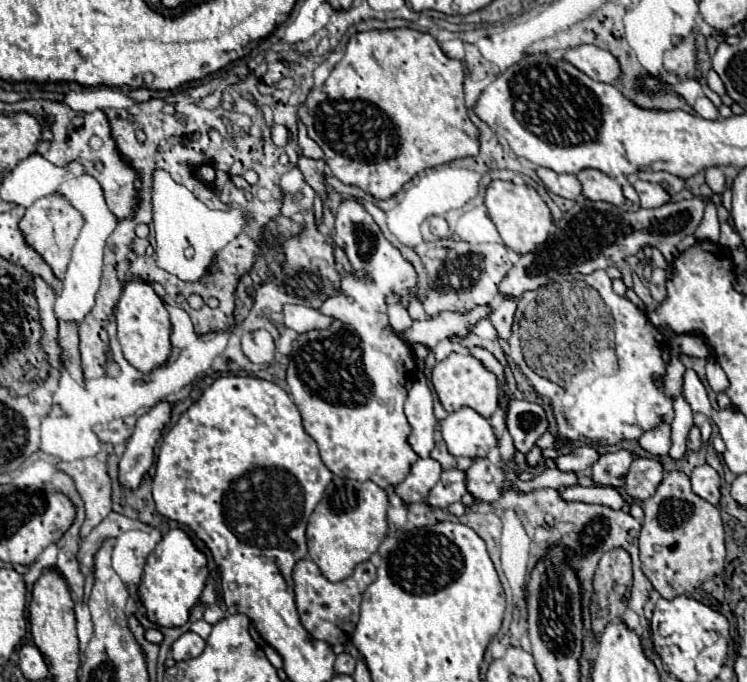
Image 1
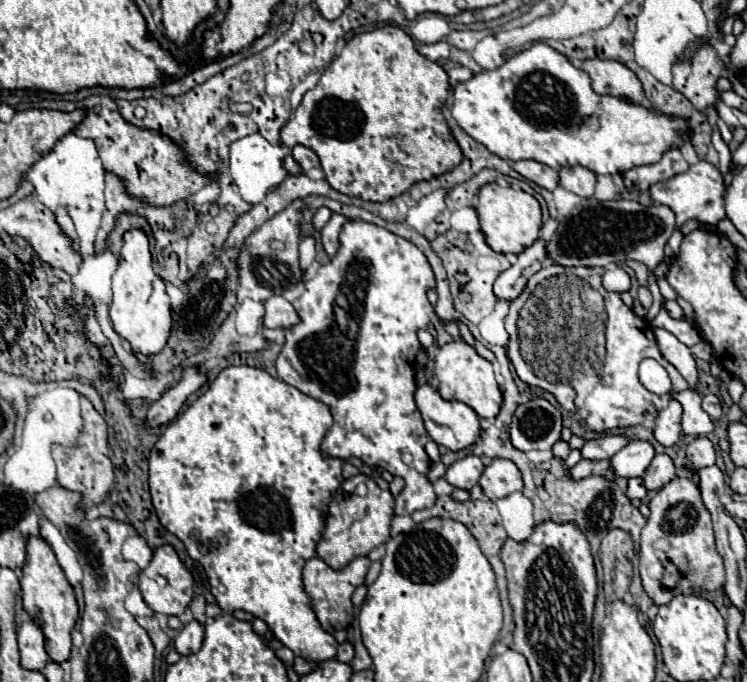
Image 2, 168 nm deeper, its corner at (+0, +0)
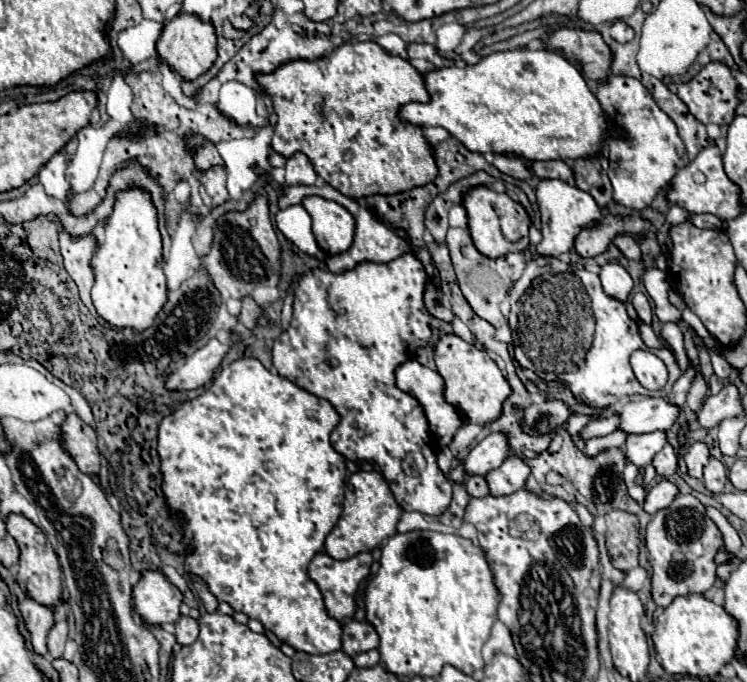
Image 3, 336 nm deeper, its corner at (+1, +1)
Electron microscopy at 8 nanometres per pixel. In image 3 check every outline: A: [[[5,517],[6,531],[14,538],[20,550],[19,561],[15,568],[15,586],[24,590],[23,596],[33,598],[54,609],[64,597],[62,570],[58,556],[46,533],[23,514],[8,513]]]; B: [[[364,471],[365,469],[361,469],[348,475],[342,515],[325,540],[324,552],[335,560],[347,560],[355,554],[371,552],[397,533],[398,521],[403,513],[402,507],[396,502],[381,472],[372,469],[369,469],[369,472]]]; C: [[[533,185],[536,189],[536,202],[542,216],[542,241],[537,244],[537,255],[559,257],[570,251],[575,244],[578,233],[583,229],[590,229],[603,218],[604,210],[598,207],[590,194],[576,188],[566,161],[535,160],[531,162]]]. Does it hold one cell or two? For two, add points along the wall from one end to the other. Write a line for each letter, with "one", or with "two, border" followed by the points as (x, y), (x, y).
A: one
B: one
C: two, border (534, 178), (557, 178), (573, 185)

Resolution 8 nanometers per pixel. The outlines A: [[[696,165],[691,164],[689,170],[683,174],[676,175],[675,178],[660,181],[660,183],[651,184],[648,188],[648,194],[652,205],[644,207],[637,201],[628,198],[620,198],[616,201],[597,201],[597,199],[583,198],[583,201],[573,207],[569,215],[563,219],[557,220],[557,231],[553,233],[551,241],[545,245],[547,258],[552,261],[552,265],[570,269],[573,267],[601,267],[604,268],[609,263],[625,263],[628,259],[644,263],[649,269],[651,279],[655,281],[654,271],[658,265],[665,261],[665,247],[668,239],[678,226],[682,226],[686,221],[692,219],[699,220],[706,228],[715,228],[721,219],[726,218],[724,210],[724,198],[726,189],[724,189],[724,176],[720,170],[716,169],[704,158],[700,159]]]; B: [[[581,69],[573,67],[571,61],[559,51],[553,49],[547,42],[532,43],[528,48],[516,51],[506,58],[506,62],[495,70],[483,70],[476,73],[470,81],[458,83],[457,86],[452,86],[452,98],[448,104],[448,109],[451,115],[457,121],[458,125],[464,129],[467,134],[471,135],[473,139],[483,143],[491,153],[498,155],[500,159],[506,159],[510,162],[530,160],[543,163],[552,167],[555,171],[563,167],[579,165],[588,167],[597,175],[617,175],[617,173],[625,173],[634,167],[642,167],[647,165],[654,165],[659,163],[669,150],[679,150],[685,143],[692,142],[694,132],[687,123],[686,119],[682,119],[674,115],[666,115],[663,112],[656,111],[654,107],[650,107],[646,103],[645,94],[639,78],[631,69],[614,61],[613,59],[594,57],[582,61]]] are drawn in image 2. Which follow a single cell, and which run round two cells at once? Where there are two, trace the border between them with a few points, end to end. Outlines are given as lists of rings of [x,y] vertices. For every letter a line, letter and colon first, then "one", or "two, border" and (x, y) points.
A: two, border (652, 204), (658, 203), (668, 206), (673, 211), (675, 222), (678, 225)
B: two, border (580, 69), (588, 76), (596, 92), (621, 95), (633, 102), (645, 103)

